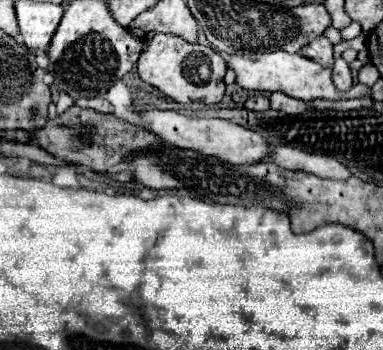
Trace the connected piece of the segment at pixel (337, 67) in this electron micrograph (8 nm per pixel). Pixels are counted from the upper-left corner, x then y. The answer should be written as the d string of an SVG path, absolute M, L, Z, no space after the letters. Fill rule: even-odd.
M339 56L333 64L333 84L339 92L347 92L353 84L353 78L351 78L351 70L349 70L349 64Z

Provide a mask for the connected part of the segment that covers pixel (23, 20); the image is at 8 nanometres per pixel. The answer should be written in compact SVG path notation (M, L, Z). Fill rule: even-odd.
M33 2L33 16L17 16L19 32L27 48L45 50L61 22L63 6L51 2Z

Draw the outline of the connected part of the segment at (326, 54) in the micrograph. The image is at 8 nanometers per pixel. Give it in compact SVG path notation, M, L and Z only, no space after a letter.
M319 36L313 42L309 42L307 46L303 46L301 54L319 62L321 66L331 66L333 64L333 44L325 36Z

